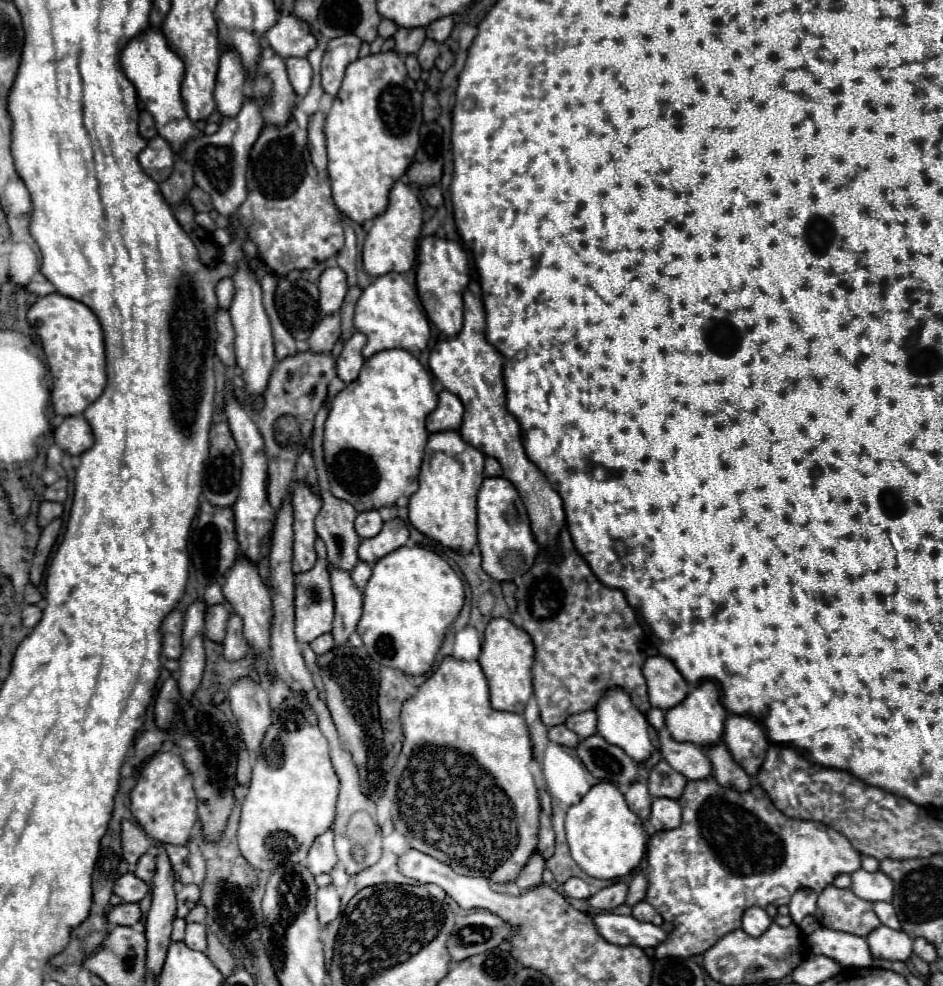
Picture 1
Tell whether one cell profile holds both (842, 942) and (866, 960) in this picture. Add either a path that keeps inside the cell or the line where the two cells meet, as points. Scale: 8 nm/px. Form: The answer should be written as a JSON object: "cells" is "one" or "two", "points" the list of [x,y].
{"cells":"one","points":[[858,958]]}

